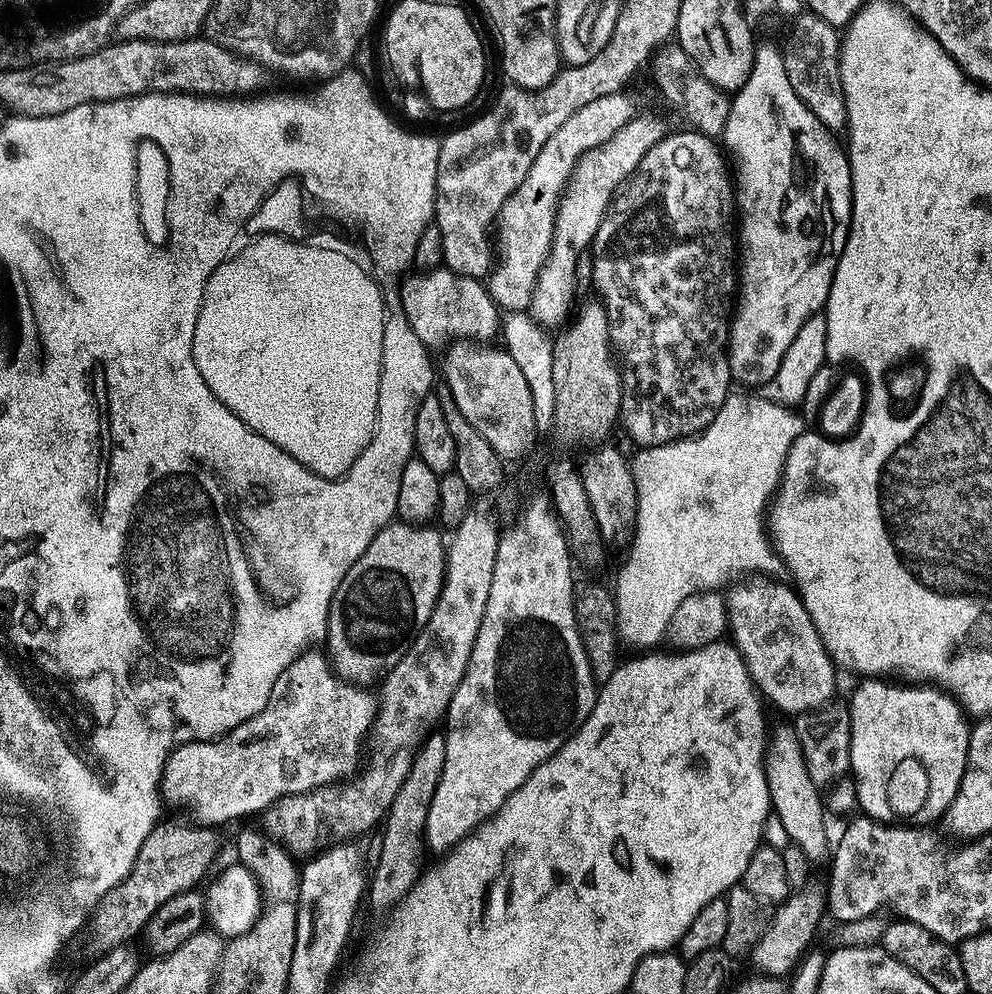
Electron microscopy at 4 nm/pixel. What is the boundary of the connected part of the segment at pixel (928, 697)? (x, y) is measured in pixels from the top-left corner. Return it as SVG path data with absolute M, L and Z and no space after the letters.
M864 678L860 685L852 692L852 701L846 704L848 717L852 720L852 733L850 734L850 769L851 779L856 782L858 790L859 811L874 820L885 822L899 822L905 826L928 826L947 813L954 794L958 794L958 786L962 782L962 774L966 770L968 761L968 733L970 720L966 715L960 701L940 686L933 686L928 682L904 682L908 684L887 684L884 678Z

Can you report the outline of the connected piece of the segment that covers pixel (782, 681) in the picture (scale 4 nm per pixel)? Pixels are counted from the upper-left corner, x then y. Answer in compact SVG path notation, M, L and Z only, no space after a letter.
M768 578L753 580L753 584L733 587L728 596L730 636L748 663L753 684L771 707L773 704L784 712L803 714L823 709L836 692L838 668L800 601L800 593L792 586L771 584Z

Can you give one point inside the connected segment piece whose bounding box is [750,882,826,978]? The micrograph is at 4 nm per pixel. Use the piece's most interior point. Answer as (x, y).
(787, 933)

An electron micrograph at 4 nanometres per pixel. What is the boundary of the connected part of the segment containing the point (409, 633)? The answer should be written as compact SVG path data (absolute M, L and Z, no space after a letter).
M393 522L387 524L385 528L378 533L370 542L370 546L366 546L366 550L362 554L362 558L358 558L358 562L354 562L354 566L350 566L350 570L346 574L346 578L342 578L342 582L338 586L338 590L334 594L334 598L330 602L330 614L328 615L328 634L326 637L326 654L332 662L333 668L336 670L337 676L343 676L344 679L352 681L354 684L361 686L371 685L371 680L379 681L388 675L388 672L398 666L398 662L410 650L410 646L418 638L418 634L426 626L426 622L430 618L430 614L434 610L434 606L440 597L440 587L444 585L444 562L446 559L446 540L440 537L441 529L427 528L428 524L424 522Z

